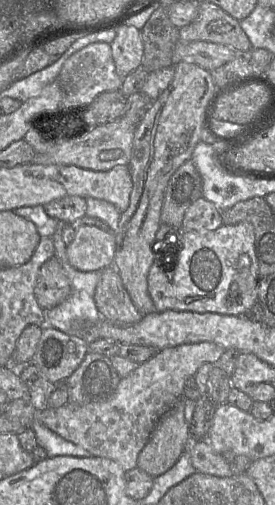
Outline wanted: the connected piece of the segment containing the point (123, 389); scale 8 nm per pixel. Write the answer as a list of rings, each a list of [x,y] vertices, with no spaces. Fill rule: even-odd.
[[[212,342],[183,344],[158,350],[129,375],[121,378],[109,399],[85,405],[67,402],[58,408],[37,410],[34,422],[43,424],[92,456],[111,459],[125,472],[130,471],[137,467],[138,456],[159,419],[183,399],[186,380],[194,377],[203,364],[216,364],[224,351]]]

